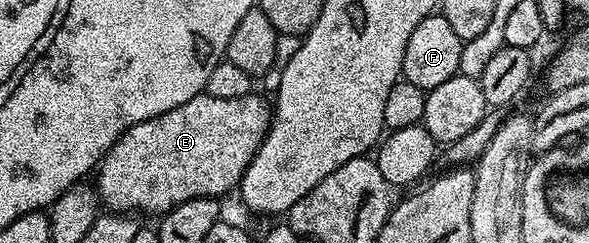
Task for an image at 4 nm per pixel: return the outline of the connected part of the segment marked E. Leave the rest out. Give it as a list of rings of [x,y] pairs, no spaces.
[[[205,94],[168,110],[151,120],[132,126],[106,151],[97,169],[96,187],[103,205],[114,214],[142,212],[171,212],[192,198],[213,196],[222,198],[225,192],[239,187],[254,155],[260,150],[272,123],[272,108],[257,94],[244,98],[212,98]]]

